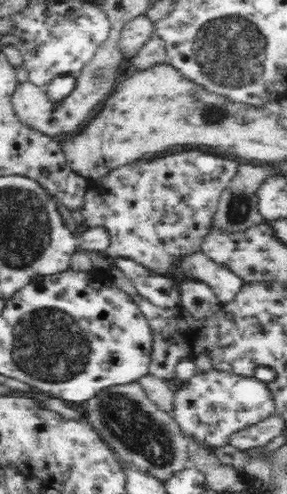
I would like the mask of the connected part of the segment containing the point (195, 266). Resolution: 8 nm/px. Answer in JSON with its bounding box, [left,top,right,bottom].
[182,251,244,304]

